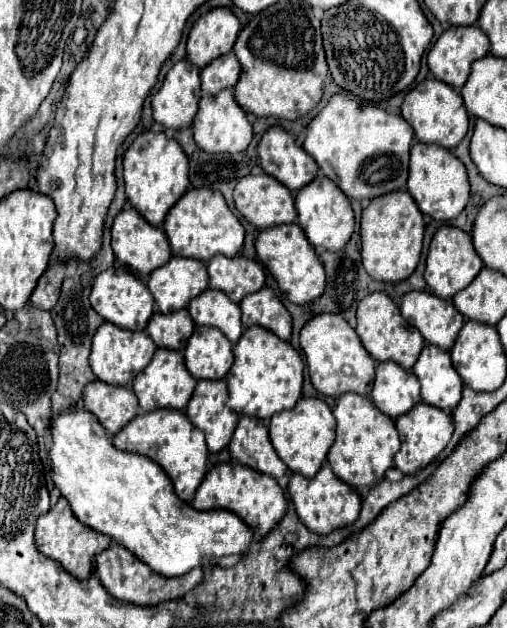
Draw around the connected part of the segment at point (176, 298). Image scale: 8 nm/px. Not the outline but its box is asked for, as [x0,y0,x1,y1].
[147,257,209,313]

